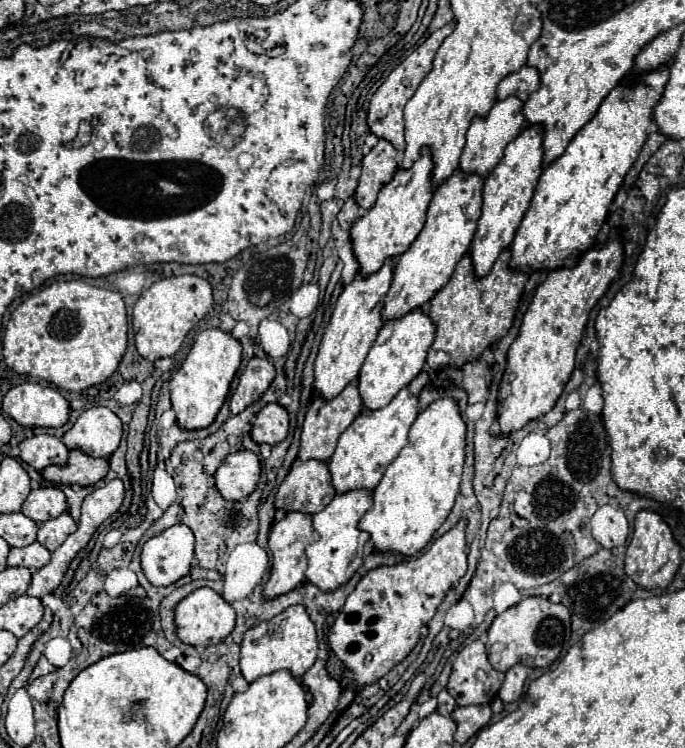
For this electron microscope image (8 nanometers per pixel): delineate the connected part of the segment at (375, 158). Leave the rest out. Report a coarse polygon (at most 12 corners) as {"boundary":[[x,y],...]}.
{"boundary":[[386,139],[362,159],[354,193],[362,209],[398,169],[396,149]]}

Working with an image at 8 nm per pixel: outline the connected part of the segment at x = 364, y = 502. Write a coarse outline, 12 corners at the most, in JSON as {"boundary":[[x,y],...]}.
{"boundary":[[372,491],[336,495],[314,515],[306,581],[344,585],[370,539]]}

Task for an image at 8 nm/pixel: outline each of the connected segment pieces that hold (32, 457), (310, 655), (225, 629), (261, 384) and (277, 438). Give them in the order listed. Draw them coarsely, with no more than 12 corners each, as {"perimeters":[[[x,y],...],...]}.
{"perimeters":[[[54,435],[20,443],[20,457],[34,469],[62,465],[66,445]],[[304,605],[252,627],[240,649],[248,683],[302,677],[318,641]],[[210,587],[176,607],[178,637],[188,645],[216,645],[236,613]],[[266,357],[250,359],[230,399],[234,415],[258,401],[274,381]],[[268,403],[256,415],[252,439],[276,445],[290,429],[288,411]]]}

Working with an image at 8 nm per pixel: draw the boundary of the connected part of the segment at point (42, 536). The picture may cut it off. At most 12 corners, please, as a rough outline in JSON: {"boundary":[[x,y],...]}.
{"boundary":[[68,513],[38,523],[38,541],[56,551],[76,531]]}

